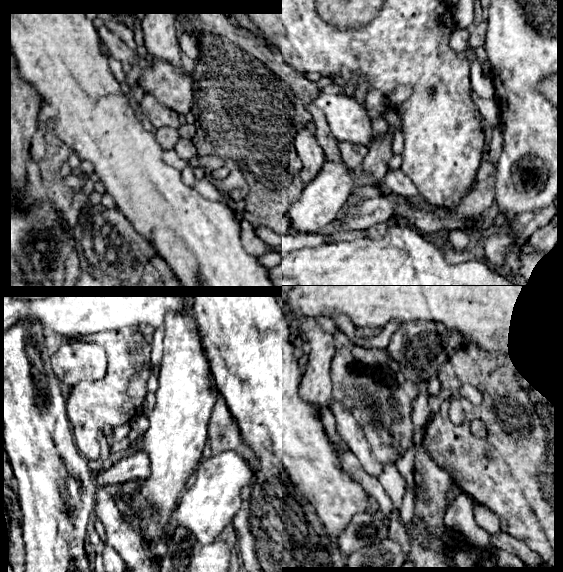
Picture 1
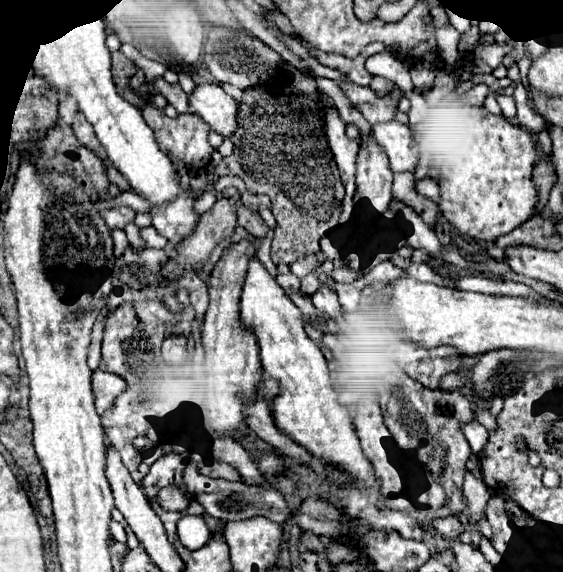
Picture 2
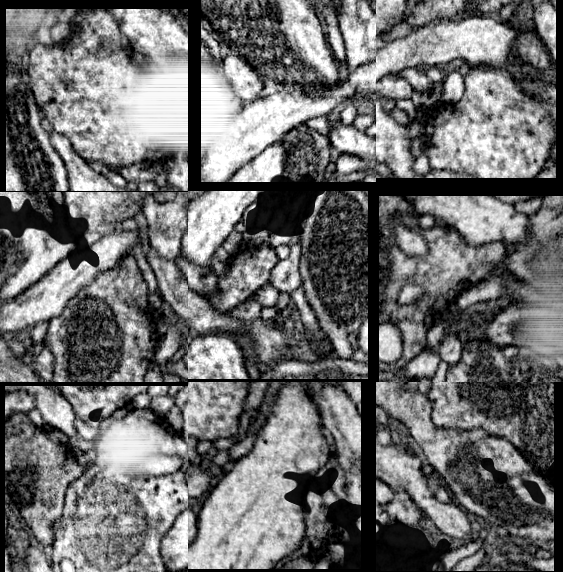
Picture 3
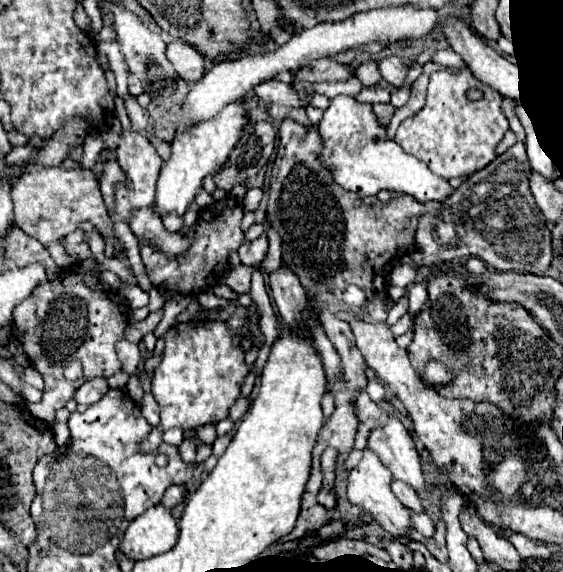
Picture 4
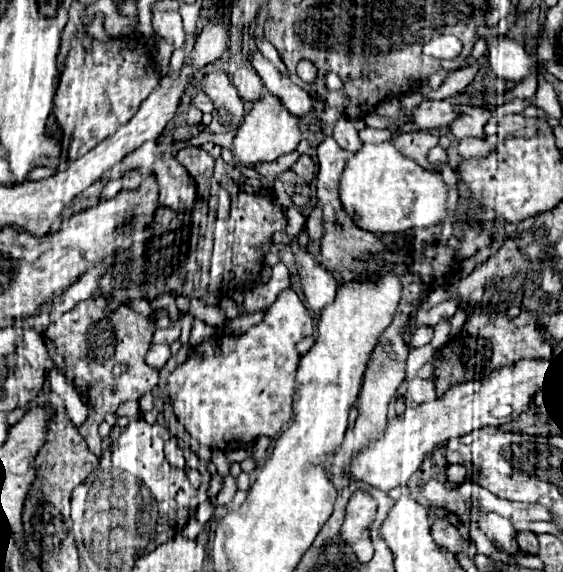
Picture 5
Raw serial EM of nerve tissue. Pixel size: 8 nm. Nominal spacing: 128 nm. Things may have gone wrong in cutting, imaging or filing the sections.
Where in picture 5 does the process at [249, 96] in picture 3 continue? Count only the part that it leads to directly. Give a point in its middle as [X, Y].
[247, 81]

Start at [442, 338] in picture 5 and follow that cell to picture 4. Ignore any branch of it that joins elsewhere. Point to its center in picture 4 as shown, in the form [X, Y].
[394, 315]

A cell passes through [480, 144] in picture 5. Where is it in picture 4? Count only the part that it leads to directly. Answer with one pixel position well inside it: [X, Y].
[418, 96]

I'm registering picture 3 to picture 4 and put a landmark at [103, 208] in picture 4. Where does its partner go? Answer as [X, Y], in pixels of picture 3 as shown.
[146, 221]

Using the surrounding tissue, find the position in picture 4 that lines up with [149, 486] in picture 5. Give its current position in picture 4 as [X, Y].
[117, 467]

